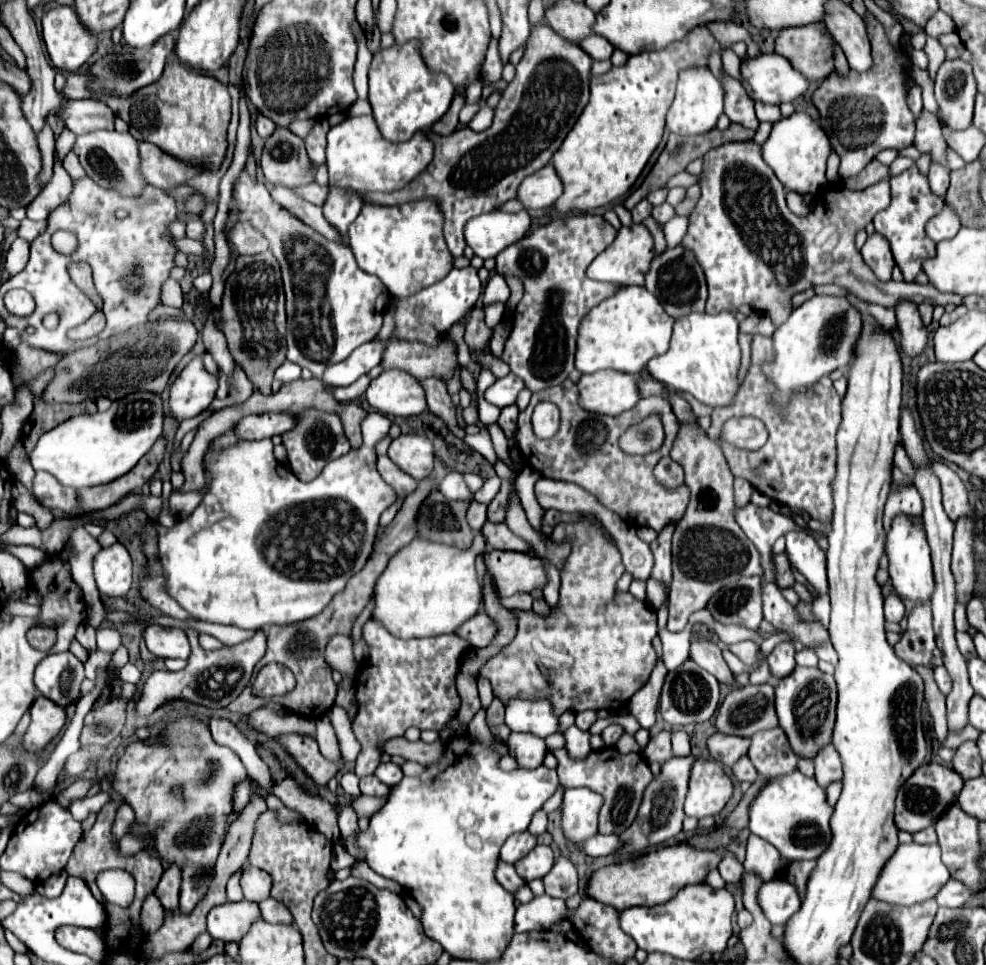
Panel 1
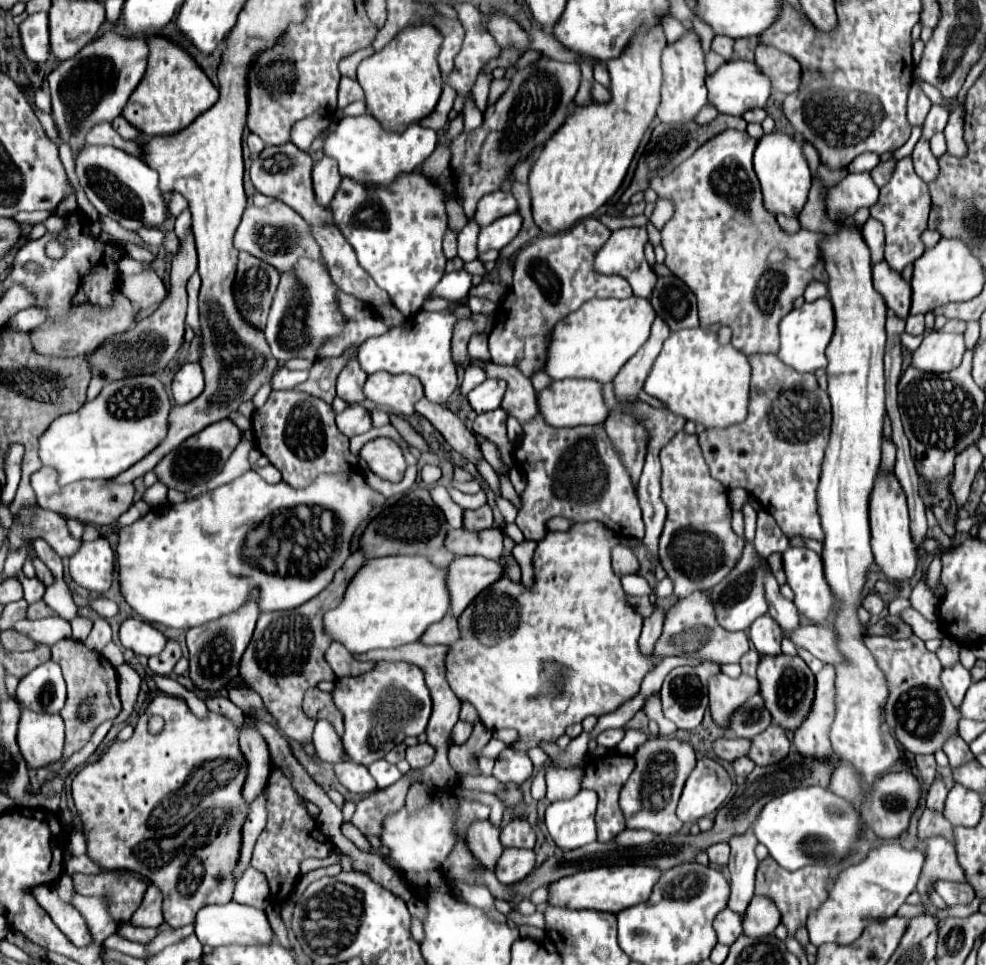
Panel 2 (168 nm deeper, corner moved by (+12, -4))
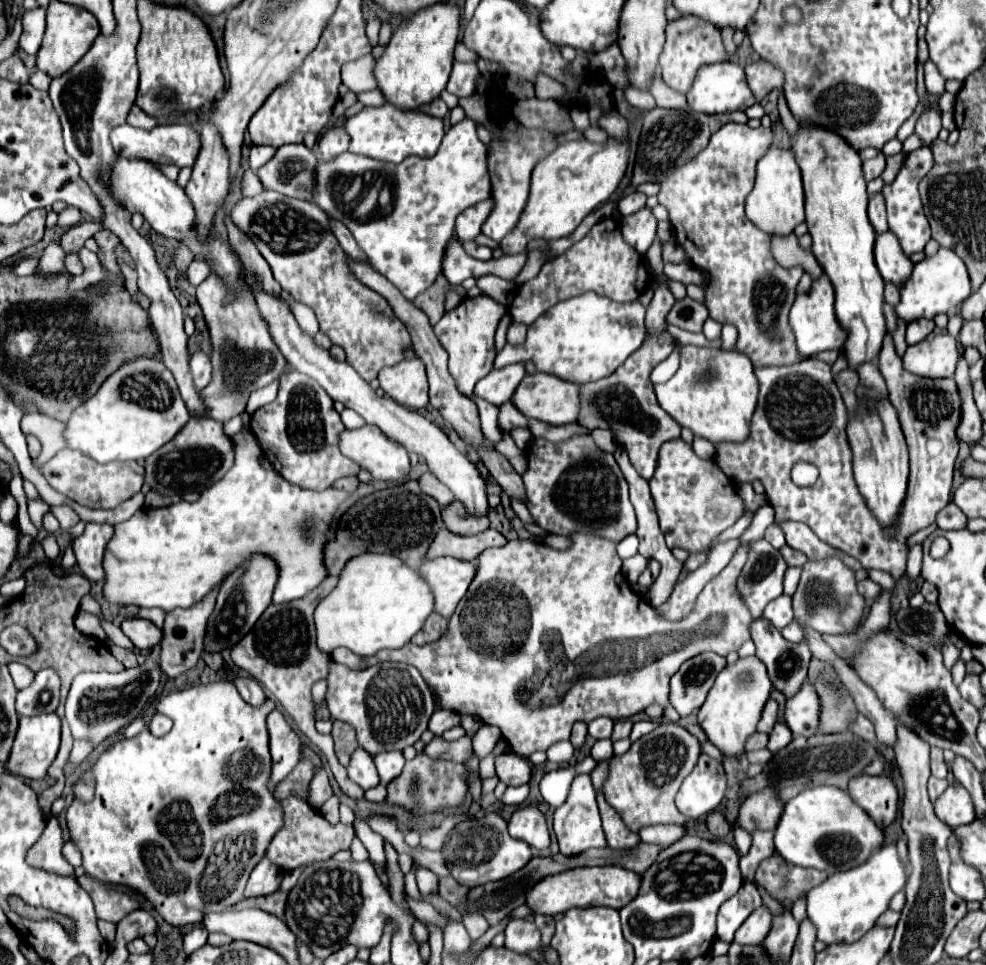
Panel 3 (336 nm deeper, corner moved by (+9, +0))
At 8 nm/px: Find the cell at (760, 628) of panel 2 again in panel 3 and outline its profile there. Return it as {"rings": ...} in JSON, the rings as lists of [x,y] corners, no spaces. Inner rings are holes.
{"rings":[[[781,594],[777,600],[767,604],[763,618],[767,618],[777,630],[783,630],[791,620],[793,620],[793,610],[791,610],[791,596]]]}

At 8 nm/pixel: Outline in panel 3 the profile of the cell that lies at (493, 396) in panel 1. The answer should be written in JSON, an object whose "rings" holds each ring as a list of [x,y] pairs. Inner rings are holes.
{"rings":[[[507,364],[507,368],[493,368],[485,378],[475,384],[475,396],[501,406],[509,400],[525,376],[525,364]]]}

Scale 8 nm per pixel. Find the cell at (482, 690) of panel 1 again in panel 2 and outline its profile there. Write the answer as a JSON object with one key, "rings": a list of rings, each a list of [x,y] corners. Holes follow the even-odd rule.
{"rings":[[[458,720],[456,726],[454,726],[454,730],[452,730],[452,740],[454,740],[454,744],[464,744],[464,742],[468,740],[468,736],[472,734],[472,731],[472,724],[468,724],[468,722],[464,722],[464,720]]]}

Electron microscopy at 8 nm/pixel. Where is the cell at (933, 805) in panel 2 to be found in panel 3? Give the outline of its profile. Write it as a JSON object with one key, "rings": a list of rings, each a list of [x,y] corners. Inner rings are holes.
{"rings":[[[931,748],[931,774],[937,778],[947,778],[947,764],[941,748]]]}

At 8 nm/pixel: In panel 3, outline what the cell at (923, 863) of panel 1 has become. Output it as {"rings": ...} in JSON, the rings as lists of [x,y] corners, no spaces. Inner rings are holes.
{"rings":[[[883,846],[865,864],[853,870],[827,876],[817,888],[811,888],[807,896],[807,916],[817,926],[817,938],[825,944],[857,942],[887,910],[893,894],[905,888],[905,882],[907,872],[895,846]]]}

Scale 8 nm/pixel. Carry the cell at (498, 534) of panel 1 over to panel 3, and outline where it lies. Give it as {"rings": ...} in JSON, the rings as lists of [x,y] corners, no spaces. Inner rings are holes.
{"rings":[[[441,528],[437,536],[433,538],[433,544],[429,546],[425,560],[437,558],[437,556],[451,556],[457,560],[475,560],[483,550],[493,546],[503,546],[503,544],[505,544],[505,536],[493,528],[475,536],[459,536],[449,532],[447,528]]]}

